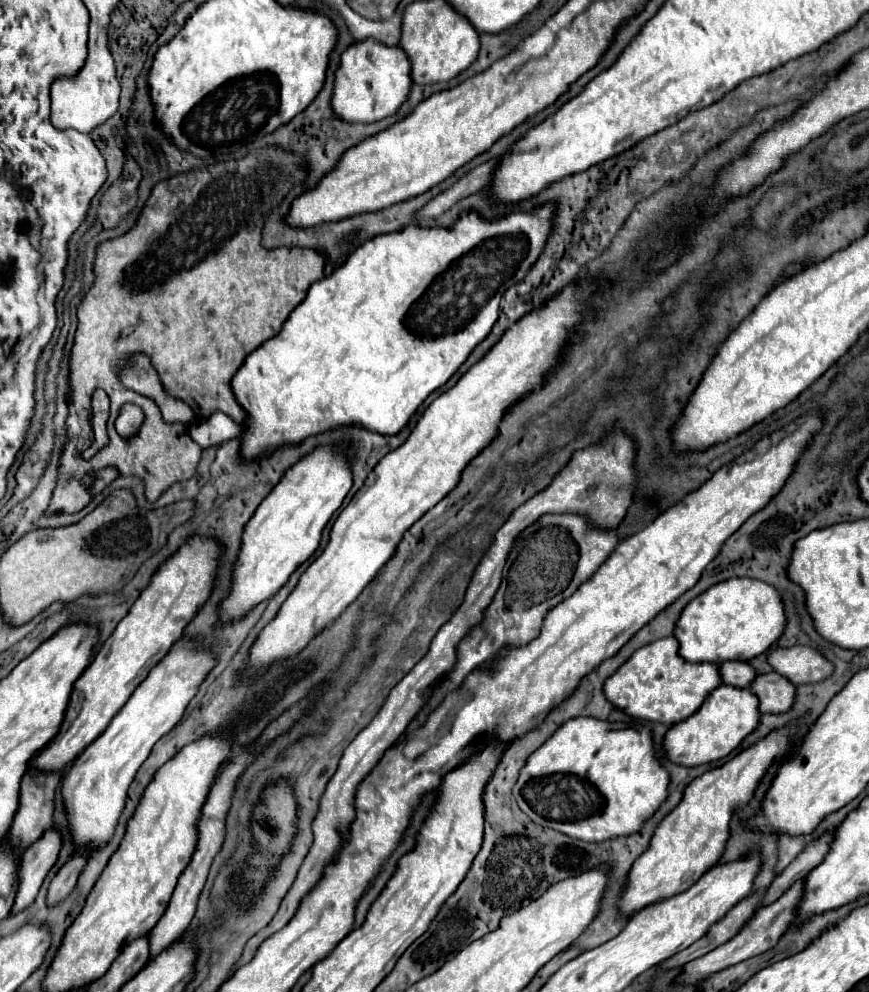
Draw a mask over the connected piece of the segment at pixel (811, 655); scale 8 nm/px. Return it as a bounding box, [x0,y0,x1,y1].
[768,645,834,685]

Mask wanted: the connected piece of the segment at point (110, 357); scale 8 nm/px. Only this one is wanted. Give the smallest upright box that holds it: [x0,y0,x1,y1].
[48,147,326,513]

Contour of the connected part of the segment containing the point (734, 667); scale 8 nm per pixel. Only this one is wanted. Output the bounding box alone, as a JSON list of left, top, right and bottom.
[724,661,756,687]

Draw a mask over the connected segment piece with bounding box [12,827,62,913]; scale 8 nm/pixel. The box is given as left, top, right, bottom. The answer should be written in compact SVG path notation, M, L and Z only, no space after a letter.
M50 827L42 833L38 841L34 841L20 859L20 873L18 873L18 893L12 913L18 913L20 909L26 909L32 905L44 877L52 869L52 865L58 859L58 853L62 849L62 837L58 829Z

